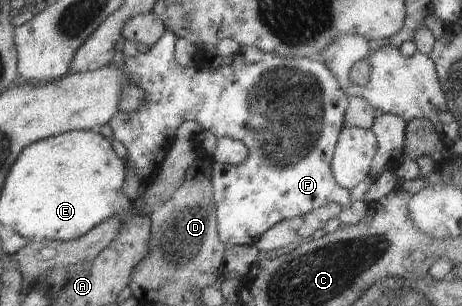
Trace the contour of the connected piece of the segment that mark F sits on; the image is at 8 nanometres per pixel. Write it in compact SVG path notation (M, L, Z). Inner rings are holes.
M167 28L165 35L163 35L161 41L159 41L155 47L149 48L149 51L144 53L138 52L137 55L133 57L125 58L125 73L127 73L127 77L131 77L131 81L135 85L138 85L145 91L145 101L143 101L143 107L141 107L139 111L127 113L120 110L119 114L115 115L109 123L114 139L118 140L119 143L127 149L127 165L133 169L133 172L139 177L139 181L141 181L143 186L147 187L150 182L154 181L154 178L158 175L158 171L167 157L165 153L161 153L161 135L165 135L165 139L173 139L173 137L177 135L175 129L181 127L183 121L196 121L200 123L201 127L204 127L205 130L214 131L220 137L239 140L241 143L245 143L247 149L249 149L249 157L247 157L247 161L241 163L241 165L213 164L212 181L215 205L217 205L218 212L220 239L227 246L255 245L274 225L288 219L293 219L294 217L307 215L311 213L311 211L315 211L318 207L326 206L328 203L337 203L337 205L340 205L343 209L348 208L352 204L351 192L337 183L332 167L334 155L346 121L346 112L347 109L349 109L351 100L349 95L340 87L337 75L335 75L325 63L319 61L317 58L272 55L264 61L255 64L246 63L243 60L229 65L223 63L223 65L217 67L215 71L213 71L213 69L198 69L196 66L181 67L175 60L175 43L177 43L177 39L177 35Z

